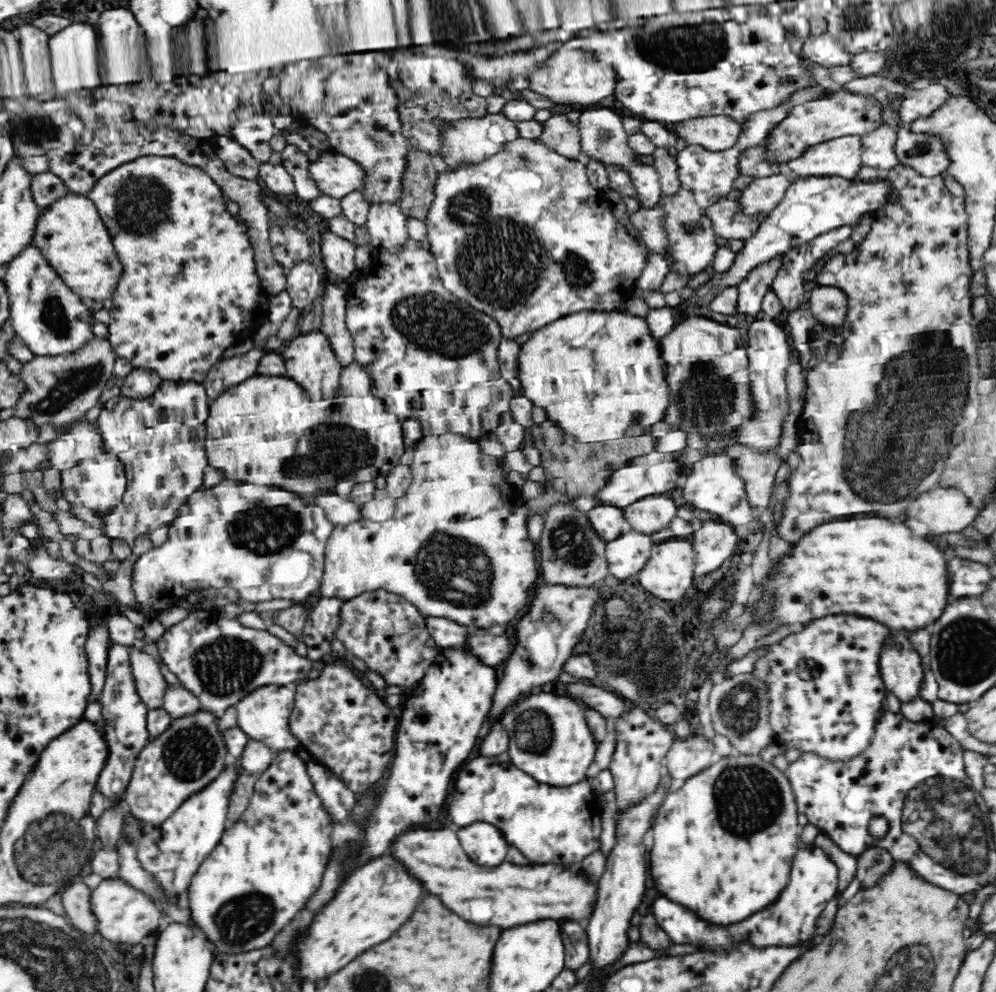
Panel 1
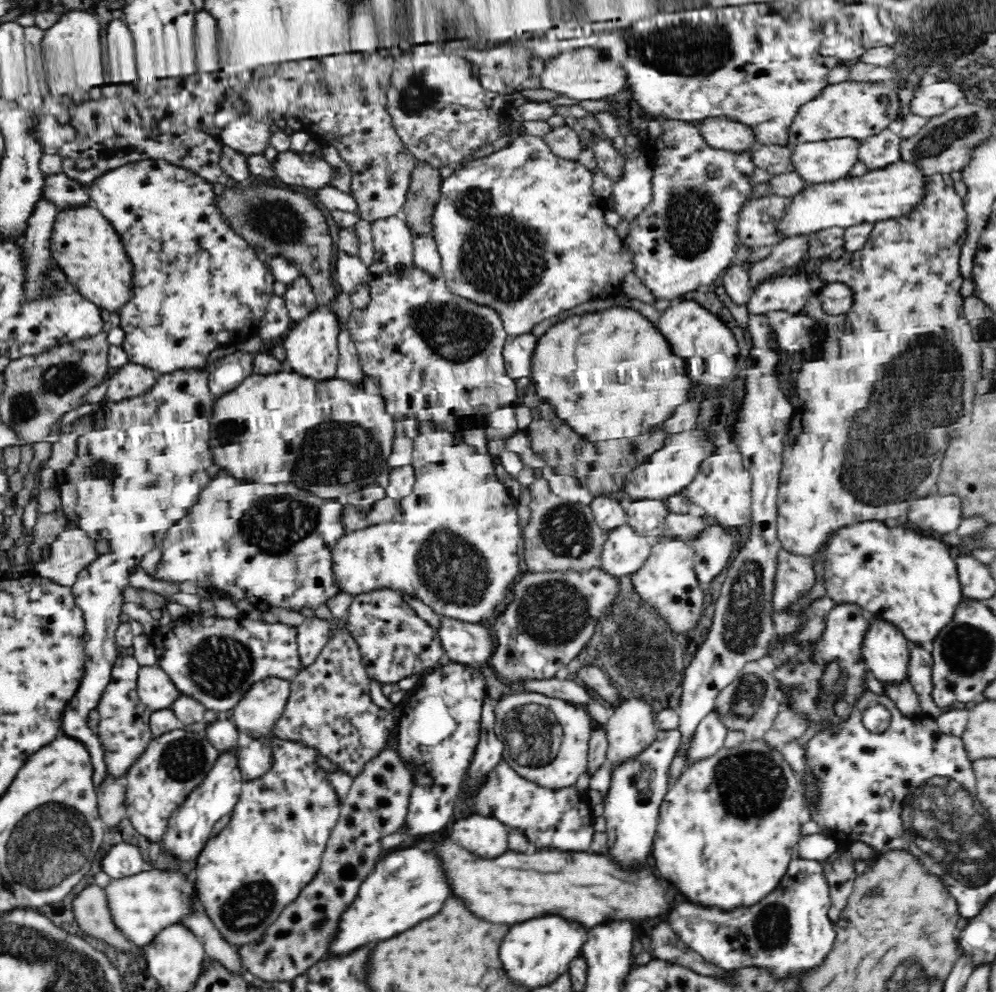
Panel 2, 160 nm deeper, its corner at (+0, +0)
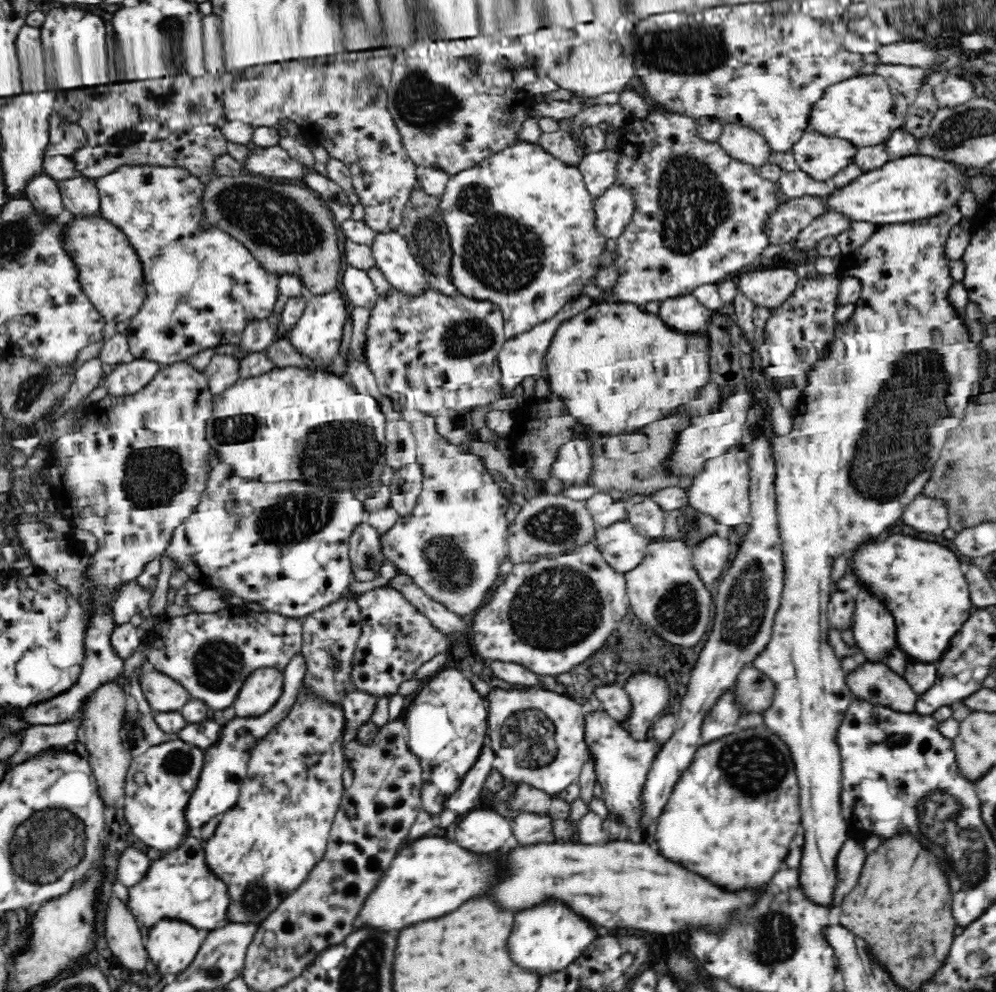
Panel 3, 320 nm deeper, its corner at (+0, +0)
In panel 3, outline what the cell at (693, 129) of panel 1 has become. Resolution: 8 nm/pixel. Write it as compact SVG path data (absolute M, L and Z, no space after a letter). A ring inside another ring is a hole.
M721 123L717 143L730 156L755 167L766 163L771 148L766 139L742 123Z

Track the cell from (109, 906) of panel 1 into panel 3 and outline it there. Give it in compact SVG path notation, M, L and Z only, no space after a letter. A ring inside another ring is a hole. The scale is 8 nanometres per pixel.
M184 838L177 846L178 852L164 852L152 861L154 864L136 884L128 887L126 908L139 926L146 930L154 928L154 924L162 920L174 919L192 924L197 929L212 931L225 922L224 912L228 904L226 888L206 872L203 848L196 838Z

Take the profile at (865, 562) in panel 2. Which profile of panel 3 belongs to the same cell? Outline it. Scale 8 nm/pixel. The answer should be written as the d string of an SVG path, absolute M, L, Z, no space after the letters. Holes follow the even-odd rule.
M899 533L884 540L864 539L851 551L850 572L859 588L880 600L896 620L898 648L905 650L908 658L937 661L950 637L975 608L968 600L968 586L962 572L964 564L948 543Z

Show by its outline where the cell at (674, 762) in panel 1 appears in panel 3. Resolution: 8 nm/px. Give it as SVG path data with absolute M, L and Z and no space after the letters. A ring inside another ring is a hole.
M731 690L721 696L721 700L709 711L701 726L701 738L704 745L721 740L733 734L737 729L740 711L734 705Z

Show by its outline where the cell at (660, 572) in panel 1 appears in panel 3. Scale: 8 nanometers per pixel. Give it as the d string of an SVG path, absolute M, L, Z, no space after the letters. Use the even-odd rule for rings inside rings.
M680 539L653 540L646 549L644 560L624 574L632 610L662 638L682 646L692 646L704 636L712 608L712 596L692 566L692 552Z

